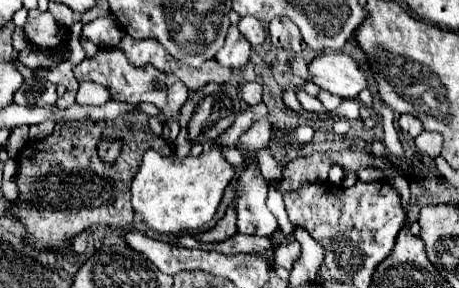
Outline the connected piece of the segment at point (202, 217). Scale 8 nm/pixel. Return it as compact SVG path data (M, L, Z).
M207 147L199 157L163 157L149 149L143 155L141 169L131 183L131 205L151 231L159 235L183 235L213 219L233 175L233 167L225 161L217 147Z

